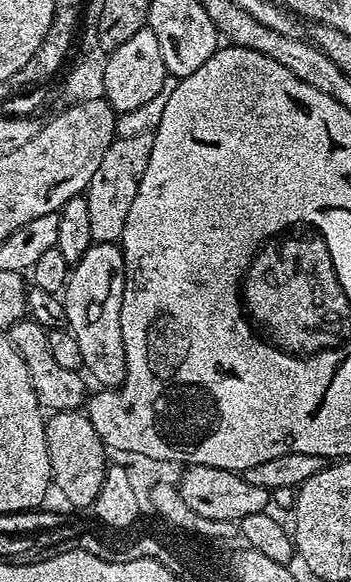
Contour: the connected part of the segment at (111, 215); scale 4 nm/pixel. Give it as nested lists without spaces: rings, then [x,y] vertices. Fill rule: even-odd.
[[[152,132],[138,135],[137,137],[117,137],[103,153],[95,174],[91,177],[84,192],[87,201],[87,213],[90,214],[90,230],[92,239],[96,243],[120,242],[126,217],[131,204],[138,192],[139,181],[143,171],[150,160],[151,146],[154,144]]]

